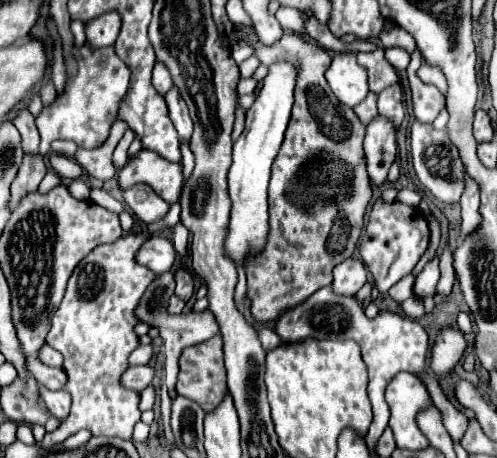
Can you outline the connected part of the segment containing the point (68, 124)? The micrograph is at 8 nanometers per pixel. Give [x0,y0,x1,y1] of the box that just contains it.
[36,42,130,154]

